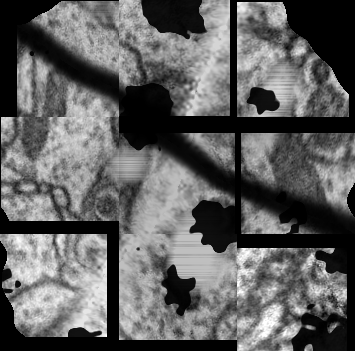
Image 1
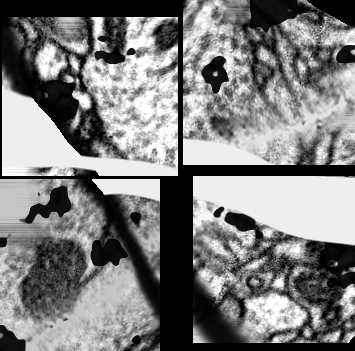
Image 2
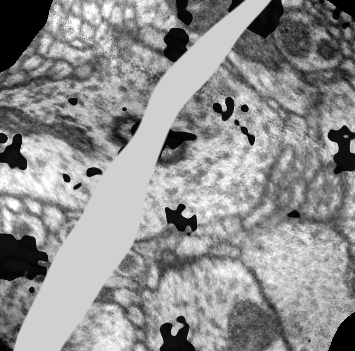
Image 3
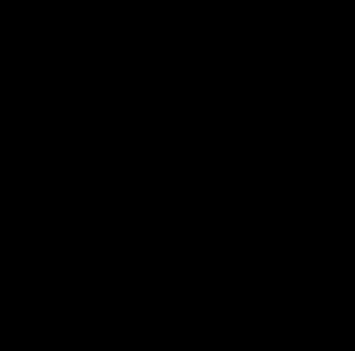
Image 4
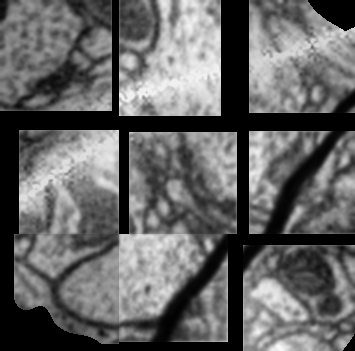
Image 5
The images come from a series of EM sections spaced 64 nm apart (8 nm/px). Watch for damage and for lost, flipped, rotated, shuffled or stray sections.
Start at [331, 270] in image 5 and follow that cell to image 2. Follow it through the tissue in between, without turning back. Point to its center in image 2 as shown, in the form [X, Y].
[327, 292]

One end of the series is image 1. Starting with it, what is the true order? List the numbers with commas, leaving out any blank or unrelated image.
1, 3, 2, 5

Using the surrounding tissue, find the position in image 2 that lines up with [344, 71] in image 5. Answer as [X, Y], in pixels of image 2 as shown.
[283, 31]

